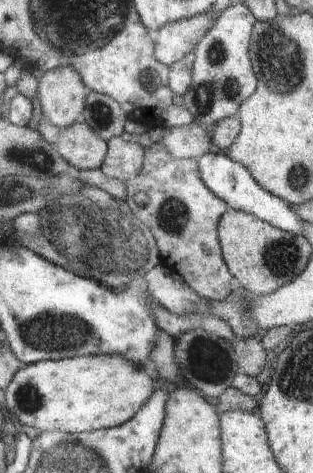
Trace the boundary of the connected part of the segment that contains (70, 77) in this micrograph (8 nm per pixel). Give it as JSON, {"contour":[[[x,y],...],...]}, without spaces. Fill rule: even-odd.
{"contour":[[[58,66],[44,72],[37,92],[42,115],[62,128],[80,120],[84,104],[84,82],[72,66]]]}

